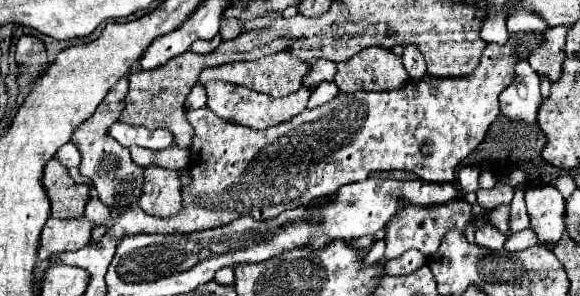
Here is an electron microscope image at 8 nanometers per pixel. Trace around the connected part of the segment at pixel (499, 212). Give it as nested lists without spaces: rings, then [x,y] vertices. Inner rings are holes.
[[[499,205],[487,213],[481,213],[477,217],[477,223],[475,223],[475,229],[483,227],[483,225],[491,225],[491,227],[497,227],[503,235],[509,235],[509,205]]]

